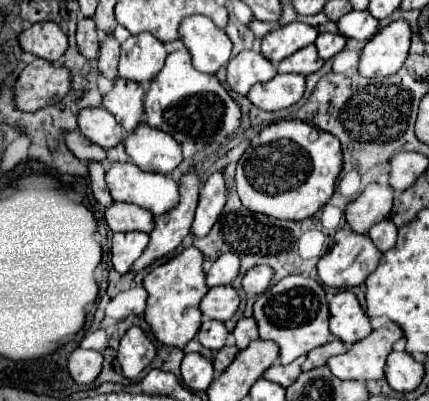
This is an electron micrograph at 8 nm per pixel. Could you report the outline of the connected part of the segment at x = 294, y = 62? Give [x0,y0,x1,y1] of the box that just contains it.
[278,44,324,74]

